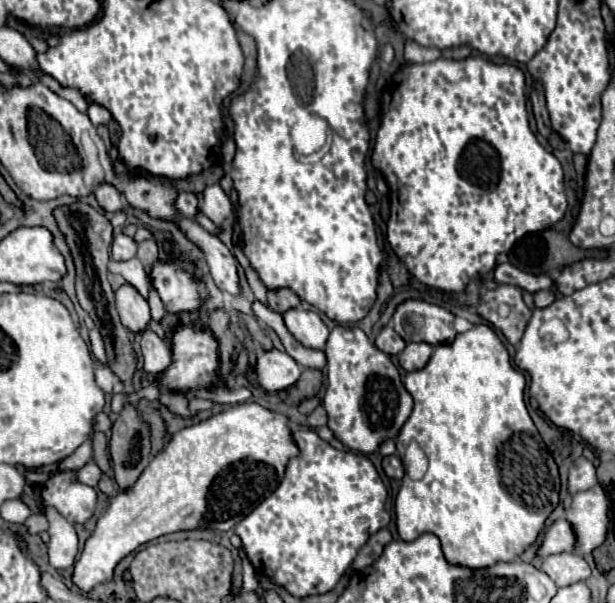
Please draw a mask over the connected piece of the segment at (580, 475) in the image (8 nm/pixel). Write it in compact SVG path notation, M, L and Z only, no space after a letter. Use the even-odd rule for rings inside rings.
M583 456L577 458L569 470L569 484L567 484L567 490L569 494L575 494L575 492L581 492L581 490L589 490L591 486L595 486L597 480L595 480L595 466L585 460Z

